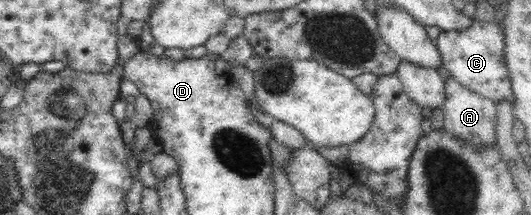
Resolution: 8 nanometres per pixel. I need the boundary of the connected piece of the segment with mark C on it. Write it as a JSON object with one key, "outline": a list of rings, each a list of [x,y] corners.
{"outline":[[[474,21],[472,27],[464,31],[442,31],[436,39],[436,49],[440,52],[442,65],[450,77],[470,91],[495,102],[502,99],[514,101],[508,68],[504,61],[504,37],[505,33],[496,26],[496,23],[483,25],[480,21]]]}

